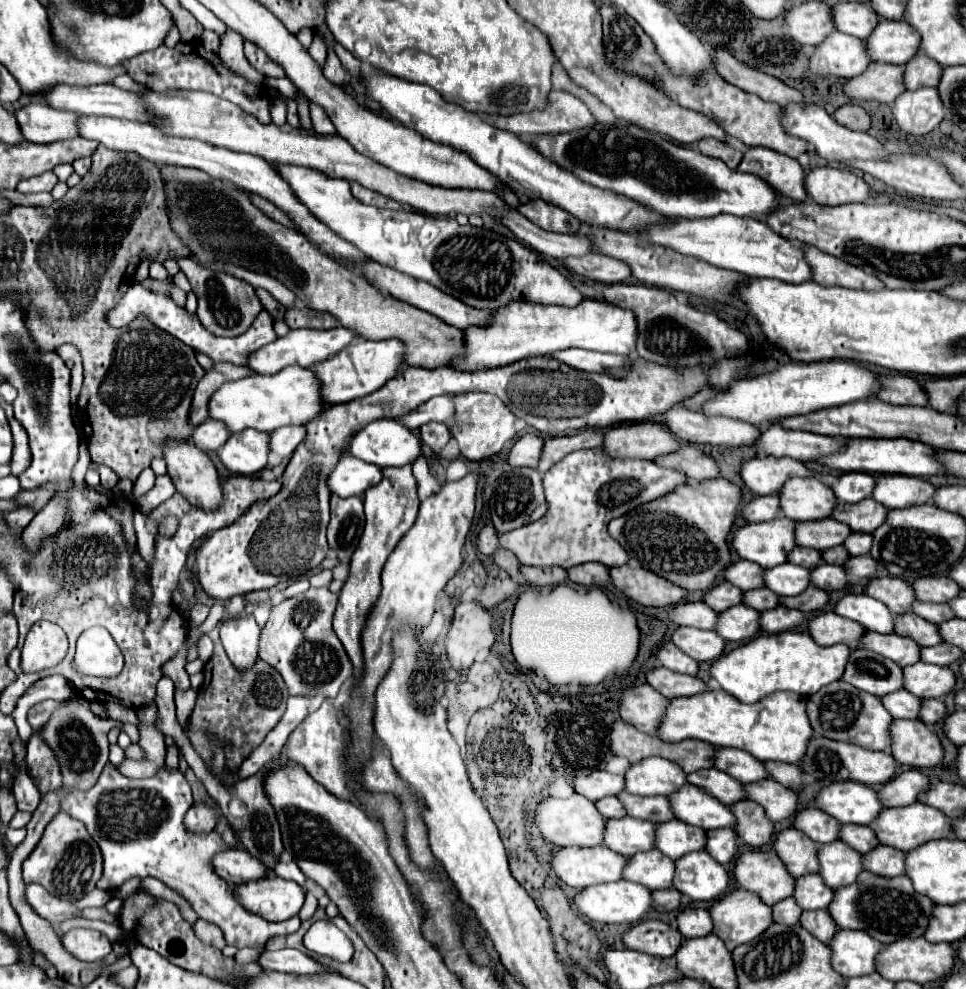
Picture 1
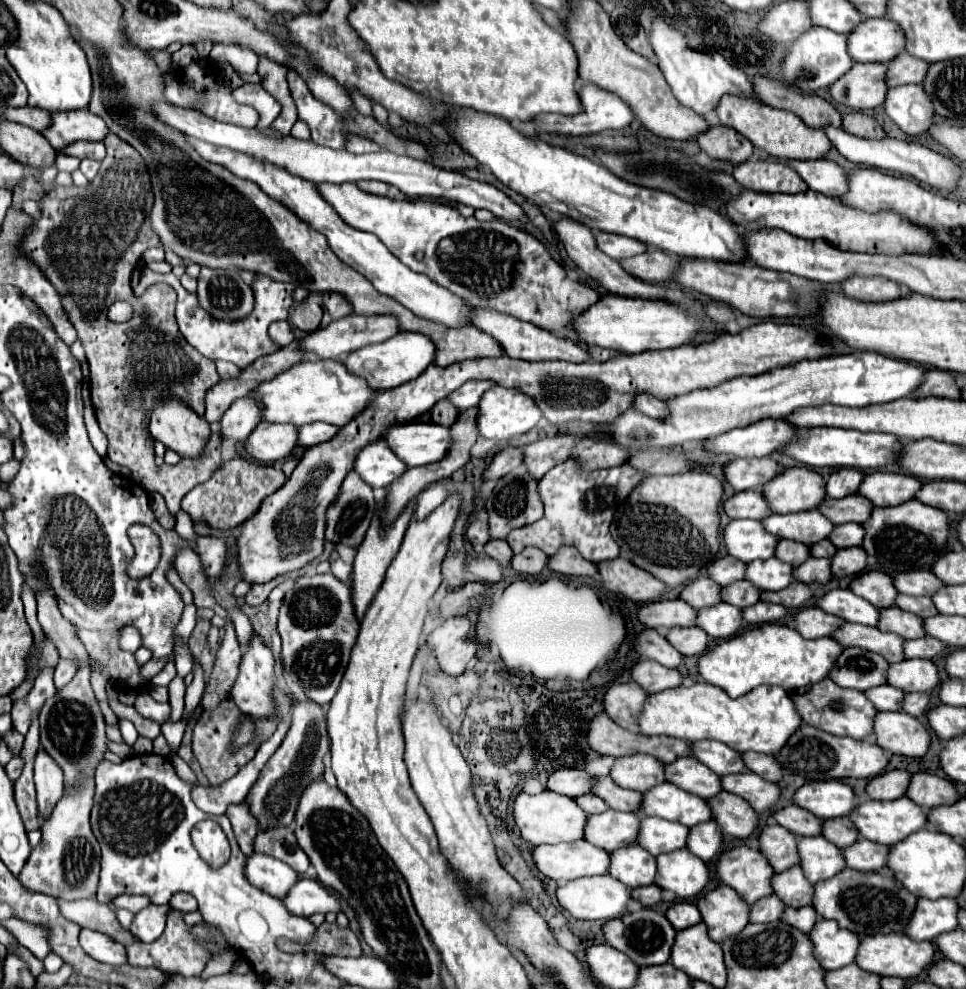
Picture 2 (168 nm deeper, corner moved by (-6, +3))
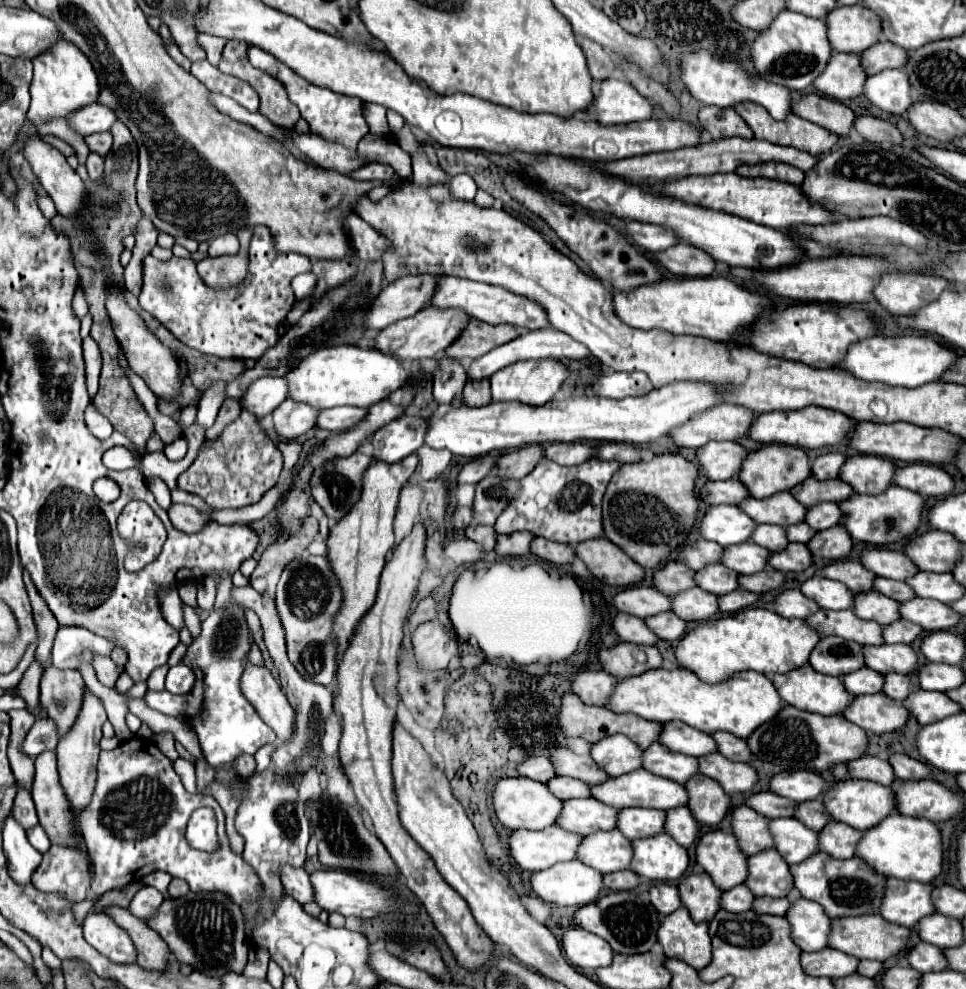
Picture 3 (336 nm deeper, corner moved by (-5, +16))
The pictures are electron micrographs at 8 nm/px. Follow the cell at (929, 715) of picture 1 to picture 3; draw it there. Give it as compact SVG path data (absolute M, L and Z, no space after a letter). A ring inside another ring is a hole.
M886 674L886 684L884 684L884 694L898 700L898 702L904 702L910 694L910 676L904 676L904 674Z

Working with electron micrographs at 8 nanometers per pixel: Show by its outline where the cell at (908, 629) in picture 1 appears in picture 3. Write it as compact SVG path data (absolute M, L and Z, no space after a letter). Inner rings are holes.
M872 590L866 594L858 594L858 600L854 602L856 616L864 620L874 620L882 626L892 624L894 620L900 620L900 602L890 600L888 596Z

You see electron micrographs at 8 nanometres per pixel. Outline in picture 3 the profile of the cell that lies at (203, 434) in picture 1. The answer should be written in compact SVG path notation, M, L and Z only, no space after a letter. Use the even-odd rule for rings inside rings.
M262 378L252 382L240 398L240 406L250 414L262 418L270 414L278 404L286 400L286 380L284 378Z

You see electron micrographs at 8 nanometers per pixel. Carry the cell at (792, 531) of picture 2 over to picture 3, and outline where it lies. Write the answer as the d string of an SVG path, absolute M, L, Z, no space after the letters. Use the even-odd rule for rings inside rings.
M778 492L778 496L770 496L766 500L750 496L738 506L758 524L778 524L784 528L804 522L808 512L808 508L802 506L790 492Z

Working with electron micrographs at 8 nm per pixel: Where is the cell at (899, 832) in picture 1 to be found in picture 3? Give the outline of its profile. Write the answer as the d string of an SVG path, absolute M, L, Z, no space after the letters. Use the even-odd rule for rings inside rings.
M844 780L844 782L836 782L836 786L830 788L830 792L826 792L824 796L824 806L828 810L828 814L834 820L840 820L856 830L868 830L874 828L876 824L880 824L886 816L894 814L896 808L896 798L894 798L894 790L892 786L882 786L876 782L866 782L866 780Z

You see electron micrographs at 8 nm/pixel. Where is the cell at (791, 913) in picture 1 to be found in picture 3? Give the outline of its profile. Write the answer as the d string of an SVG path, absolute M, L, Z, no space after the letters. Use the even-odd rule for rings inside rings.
M740 884L738 888L724 892L722 908L730 910L730 912L748 912L748 910L752 910L754 900L756 900L756 896L750 892L750 888L746 884Z

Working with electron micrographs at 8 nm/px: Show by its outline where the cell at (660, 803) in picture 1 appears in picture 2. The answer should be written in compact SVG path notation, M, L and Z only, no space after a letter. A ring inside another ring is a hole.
M595 777L595 789L591 789L593 795L601 797L611 809L615 811L631 811L637 813L643 793L623 789L611 781L611 777Z

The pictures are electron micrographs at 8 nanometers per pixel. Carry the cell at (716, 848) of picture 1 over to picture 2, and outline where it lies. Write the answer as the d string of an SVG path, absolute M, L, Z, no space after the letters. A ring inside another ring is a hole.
M715 821L695 825L695 829L691 829L687 837L687 849L703 861L713 861L721 851L721 843L723 843L723 835Z

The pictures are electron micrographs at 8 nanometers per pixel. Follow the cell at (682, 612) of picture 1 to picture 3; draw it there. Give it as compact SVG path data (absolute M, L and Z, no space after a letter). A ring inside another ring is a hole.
M634 586L618 592L614 596L614 606L620 612L646 618L646 616L656 616L660 612L670 612L672 598L652 586Z

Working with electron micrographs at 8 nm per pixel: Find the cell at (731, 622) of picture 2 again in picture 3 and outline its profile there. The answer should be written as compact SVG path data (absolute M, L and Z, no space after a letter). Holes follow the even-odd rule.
M690 588L686 592L680 592L674 598L674 612L688 622L700 622L714 618L720 608L718 608L718 596L712 592L706 592L702 588Z

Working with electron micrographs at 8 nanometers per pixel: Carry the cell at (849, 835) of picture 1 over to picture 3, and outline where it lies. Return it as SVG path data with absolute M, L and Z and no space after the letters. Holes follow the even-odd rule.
M812 800L812 802L802 802L798 804L798 816L802 822L806 822L806 826L812 826L816 830L822 830L832 818L826 812L822 800Z

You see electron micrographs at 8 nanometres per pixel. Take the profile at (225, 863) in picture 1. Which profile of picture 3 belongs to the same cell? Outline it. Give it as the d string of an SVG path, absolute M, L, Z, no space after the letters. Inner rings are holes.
M282 864L280 878L282 878L284 892L288 896L292 896L294 900L298 900L300 904L314 900L314 890L310 888L310 878L304 868L294 868L290 864Z

